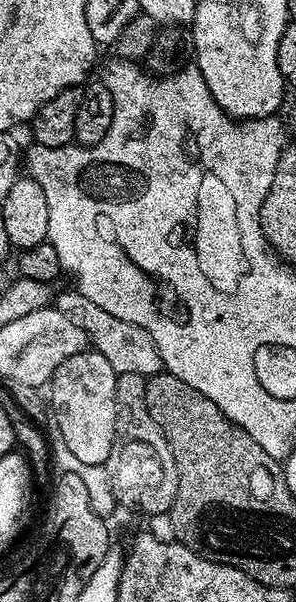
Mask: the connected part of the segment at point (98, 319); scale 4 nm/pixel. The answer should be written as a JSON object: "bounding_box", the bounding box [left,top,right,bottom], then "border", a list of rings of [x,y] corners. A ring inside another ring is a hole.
{"bounding_box":[56,291,163,378],"border":[[[77,291],[62,293],[59,297],[57,294],[56,308],[64,315],[68,315],[86,332],[87,342],[97,353],[104,355],[104,359],[108,359],[108,363],[112,363],[112,367],[118,374],[135,373],[147,378],[163,372],[160,351],[156,347],[156,343],[152,343],[152,339],[148,335],[148,331],[144,331],[144,327],[136,327],[136,323],[128,323],[124,319],[116,319],[116,315],[108,315],[108,311],[104,311],[104,307],[96,307],[96,303],[84,299],[84,295]]]}

